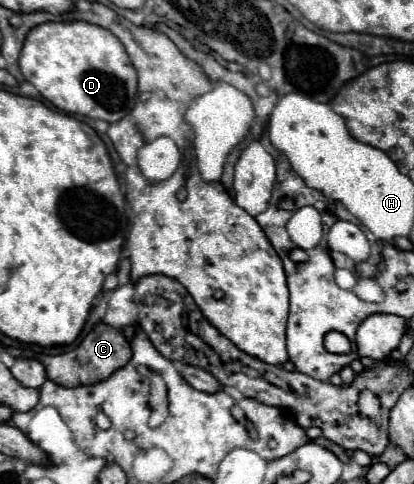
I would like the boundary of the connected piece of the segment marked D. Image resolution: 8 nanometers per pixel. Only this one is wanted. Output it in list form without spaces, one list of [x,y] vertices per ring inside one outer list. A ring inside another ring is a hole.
[[[47,21],[33,27],[23,43],[19,67],[43,97],[65,113],[115,123],[137,101],[137,73],[123,43],[109,29],[87,21]]]

